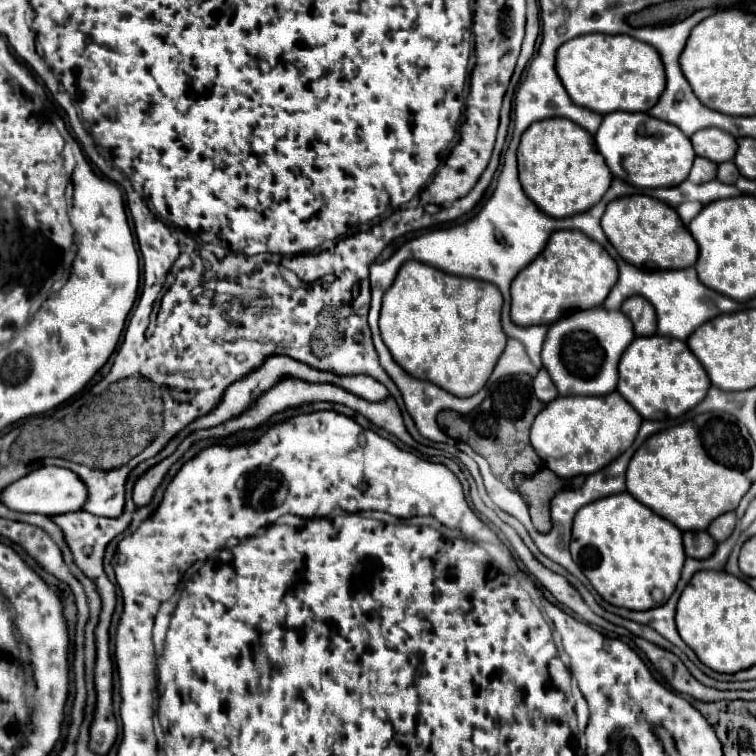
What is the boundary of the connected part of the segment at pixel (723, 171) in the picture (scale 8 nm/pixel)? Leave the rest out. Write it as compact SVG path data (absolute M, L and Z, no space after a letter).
M723 162L723 164L719 164L717 180L725 182L725 184L735 184L739 176L741 176L741 174L739 174L739 170L737 170L737 166L735 166L733 162Z

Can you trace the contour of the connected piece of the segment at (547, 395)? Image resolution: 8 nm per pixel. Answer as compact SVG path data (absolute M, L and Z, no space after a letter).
M541 368L539 374L533 378L533 392L545 404L551 402L553 398L557 398L557 390L555 390L555 386L553 386L553 382L551 382L551 378L549 378L545 368Z

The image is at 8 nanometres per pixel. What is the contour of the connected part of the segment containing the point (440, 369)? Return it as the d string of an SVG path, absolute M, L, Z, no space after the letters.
M409 260L399 268L393 286L383 296L379 316L381 338L393 360L405 372L411 372L419 380L429 380L453 396L471 396L485 386L497 364L497 358L505 348L507 336L501 328L501 306L503 296L491 282L453 276L429 264Z

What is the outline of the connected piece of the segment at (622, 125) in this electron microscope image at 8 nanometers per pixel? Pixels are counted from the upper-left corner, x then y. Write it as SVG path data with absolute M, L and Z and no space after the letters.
M611 112L603 116L595 142L611 174L639 188L667 188L681 184L687 180L695 158L689 138L675 124L645 112Z

